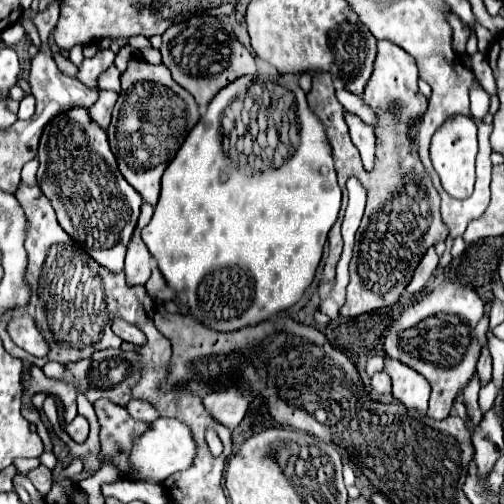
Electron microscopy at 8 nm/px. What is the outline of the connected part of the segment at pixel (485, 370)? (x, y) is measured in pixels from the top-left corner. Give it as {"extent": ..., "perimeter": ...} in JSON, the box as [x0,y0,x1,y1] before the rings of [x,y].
{"extent":[477,345,491,385],"perimeter":[[[487,345],[481,349],[481,357],[477,363],[477,375],[479,375],[481,385],[487,385],[491,381],[491,355],[489,355]]]}

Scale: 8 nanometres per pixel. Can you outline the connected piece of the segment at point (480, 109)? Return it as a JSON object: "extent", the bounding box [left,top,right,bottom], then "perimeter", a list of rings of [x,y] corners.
{"extent":[469,83,490,120],"perimeter":[[[475,83],[475,85],[469,89],[469,93],[471,117],[482,120],[489,111],[490,96],[479,83]]]}

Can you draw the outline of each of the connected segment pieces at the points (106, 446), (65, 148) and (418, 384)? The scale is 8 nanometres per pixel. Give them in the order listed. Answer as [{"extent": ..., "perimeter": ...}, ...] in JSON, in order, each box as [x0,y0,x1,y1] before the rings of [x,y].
[{"extent":[95,399,149,475],"perimeter":[[[105,399],[95,403],[95,413],[101,425],[101,459],[109,457],[115,465],[119,465],[123,475],[129,475],[127,457],[131,453],[133,437],[149,429],[149,423],[135,421],[123,407]]]},{"extent":[37,109,141,273],"perimeter":[[[71,109],[69,113],[61,113],[45,127],[45,135],[41,135],[39,143],[37,183],[45,197],[51,201],[57,213],[57,221],[67,231],[67,235],[71,235],[71,239],[77,241],[97,263],[105,265],[113,273],[119,273],[127,243],[139,219],[141,195],[133,193],[129,183],[121,177],[115,155],[107,143],[107,135],[103,129],[97,129],[93,121],[89,121],[87,109]]]},{"extent":[385,359,431,413],"perimeter":[[[395,359],[385,361],[385,371],[393,379],[395,399],[401,401],[407,409],[417,409],[417,411],[425,413],[427,403],[429,403],[429,395],[431,395],[429,381],[421,373],[417,373],[415,369],[411,369]]]}]

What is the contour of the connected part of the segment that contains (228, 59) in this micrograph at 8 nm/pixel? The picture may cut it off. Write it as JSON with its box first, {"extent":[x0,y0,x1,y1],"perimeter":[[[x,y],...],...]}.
{"extent":[159,17,257,111],"perimeter":[[[191,17],[181,25],[169,27],[163,33],[159,51],[173,79],[195,97],[201,111],[205,111],[209,101],[231,81],[243,75],[255,75],[257,71],[255,57],[235,39],[231,25],[217,17]]]}

